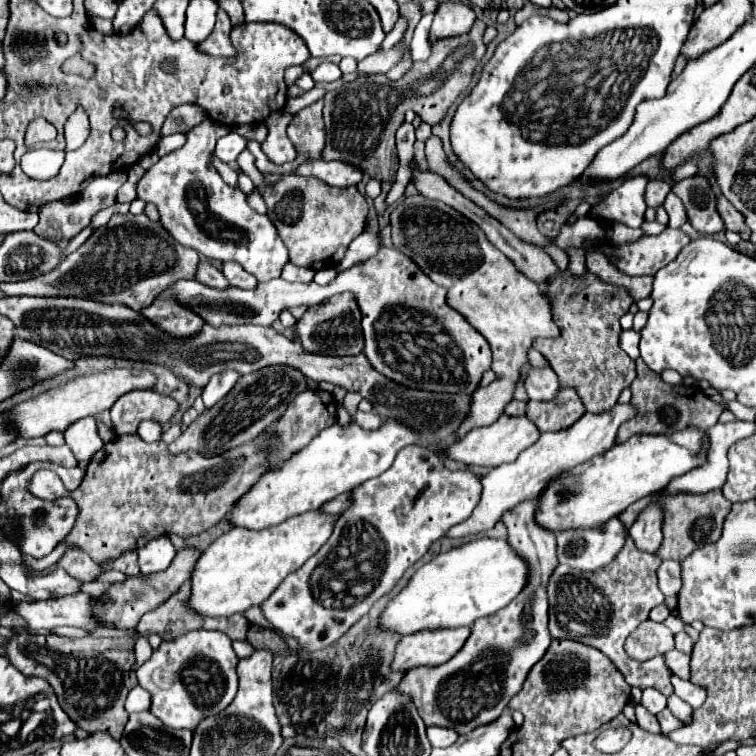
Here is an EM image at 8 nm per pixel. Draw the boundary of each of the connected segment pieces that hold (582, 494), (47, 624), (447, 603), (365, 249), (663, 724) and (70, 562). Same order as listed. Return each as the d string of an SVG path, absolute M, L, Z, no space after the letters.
M688 428L676 434L644 434L630 438L624 444L616 444L608 452L560 474L558 480L552 480L544 490L544 496L538 498L534 512L536 524L552 532L602 526L636 500L662 490L672 478L704 464L704 440L706 432Z
M88 594L52 596L46 600L28 602L12 600L10 610L38 634L50 632L58 626L74 626L82 630L96 628L96 622L92 622L92 614L88 614Z
M480 538L464 546L438 554L420 566L410 582L386 604L380 614L380 630L392 634L416 634L422 630L442 630L472 626L474 620L502 610L526 582L526 566L506 540Z
M366 230L366 232L362 232L358 238L352 240L352 244L350 244L348 250L346 250L346 256L344 256L342 262L336 266L336 270L338 270L338 272L340 272L340 270L346 270L348 266L352 266L352 264L356 264L356 262L374 256L374 254L378 252L380 244L382 244L382 236L380 236L378 230Z
M668 708L656 715L663 734L667 734L673 730L685 726L685 724L673 716Z
M66 550L64 556L54 566L50 566L50 568L46 568L42 572L36 572L36 574L42 576L42 574L48 574L48 572L52 572L56 568L66 570L72 578L82 580L82 582L90 582L100 574L100 566L94 564L92 558L88 558L88 554L84 554L82 550Z

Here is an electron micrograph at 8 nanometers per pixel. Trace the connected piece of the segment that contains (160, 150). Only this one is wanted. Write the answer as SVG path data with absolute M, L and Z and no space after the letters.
M176 133L163 137L157 145L157 154L162 157L170 152L181 148L186 142L186 135L183 133Z

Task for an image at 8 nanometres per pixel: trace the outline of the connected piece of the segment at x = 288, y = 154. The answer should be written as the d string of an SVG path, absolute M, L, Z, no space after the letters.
M272 114L272 116L266 118L268 138L262 144L262 150L276 164L292 162L296 158L296 150L286 136L288 122L290 122L290 118L286 114Z

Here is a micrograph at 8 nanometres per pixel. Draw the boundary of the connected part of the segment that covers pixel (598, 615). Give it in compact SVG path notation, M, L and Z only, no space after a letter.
M626 536L626 542L614 562L600 570L582 572L560 564L548 584L550 634L552 638L572 638L598 648L618 666L630 686L658 688L664 696L668 696L674 690L670 684L672 672L664 664L664 658L654 656L646 662L638 662L624 652L624 640L628 634L632 634L640 622L648 620L648 614L654 606L664 602L664 594L656 582L658 566L660 558L638 550L630 536Z

